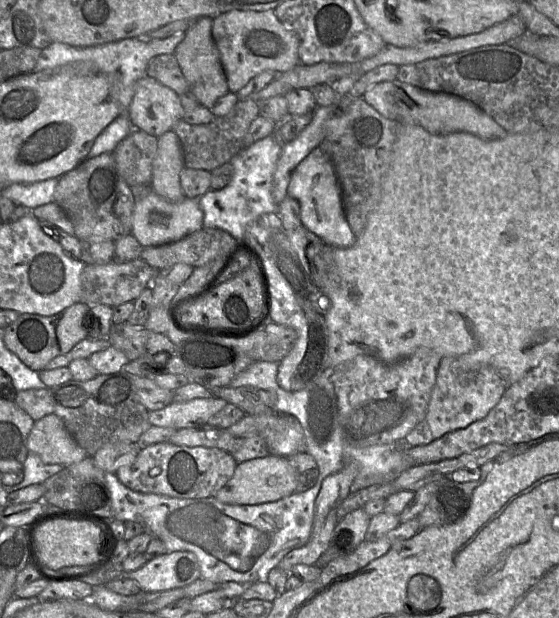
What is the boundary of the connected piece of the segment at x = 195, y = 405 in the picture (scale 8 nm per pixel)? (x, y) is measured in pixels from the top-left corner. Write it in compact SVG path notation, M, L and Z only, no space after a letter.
M215 396L172 402L162 409L150 411L149 422L152 426L175 430L204 425L227 404L226 400Z

